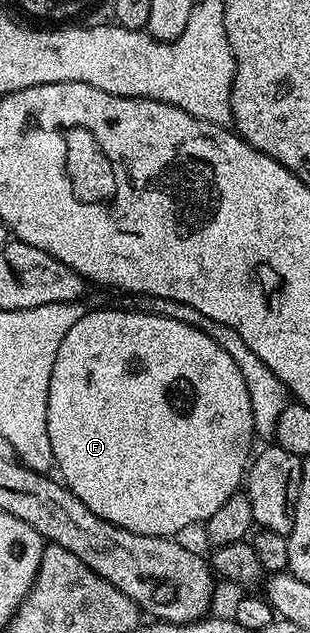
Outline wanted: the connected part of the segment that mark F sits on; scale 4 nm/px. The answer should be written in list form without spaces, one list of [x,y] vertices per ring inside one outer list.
[[[106,308],[103,312],[87,311],[85,316],[78,319],[76,326],[64,334],[64,342],[60,342],[60,350],[56,350],[56,362],[52,362],[52,378],[48,386],[48,438],[52,442],[52,454],[61,483],[70,489],[73,496],[80,498],[80,502],[84,502],[92,514],[136,534],[173,537],[178,534],[174,532],[182,532],[193,524],[201,525],[212,518],[212,514],[216,514],[216,510],[228,502],[231,494],[239,491],[252,456],[250,443],[255,442],[256,435],[248,386],[245,385],[240,366],[232,360],[227,350],[222,349],[208,334],[184,322],[156,316],[146,310],[113,312]]]

